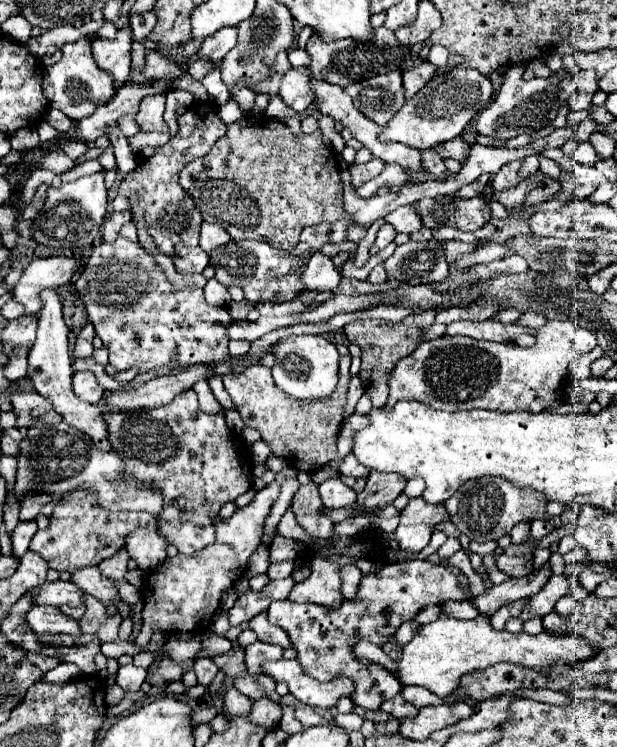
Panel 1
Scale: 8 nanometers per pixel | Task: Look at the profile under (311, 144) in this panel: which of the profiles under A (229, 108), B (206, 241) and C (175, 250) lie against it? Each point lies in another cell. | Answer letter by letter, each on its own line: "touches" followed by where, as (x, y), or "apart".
A: touches (236, 121)
B: touches (220, 226)
C: touches (186, 166)

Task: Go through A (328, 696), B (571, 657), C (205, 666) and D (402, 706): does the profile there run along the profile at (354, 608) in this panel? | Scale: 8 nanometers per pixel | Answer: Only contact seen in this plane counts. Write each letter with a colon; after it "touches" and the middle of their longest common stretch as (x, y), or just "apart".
A: touches (327, 680)
B: touches (399, 680)
C: apart
D: touches (389, 699)

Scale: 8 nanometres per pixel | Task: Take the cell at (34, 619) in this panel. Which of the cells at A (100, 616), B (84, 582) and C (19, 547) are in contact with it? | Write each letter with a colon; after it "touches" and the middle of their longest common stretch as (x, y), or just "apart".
A: touches (79, 626)
B: apart
C: apart

